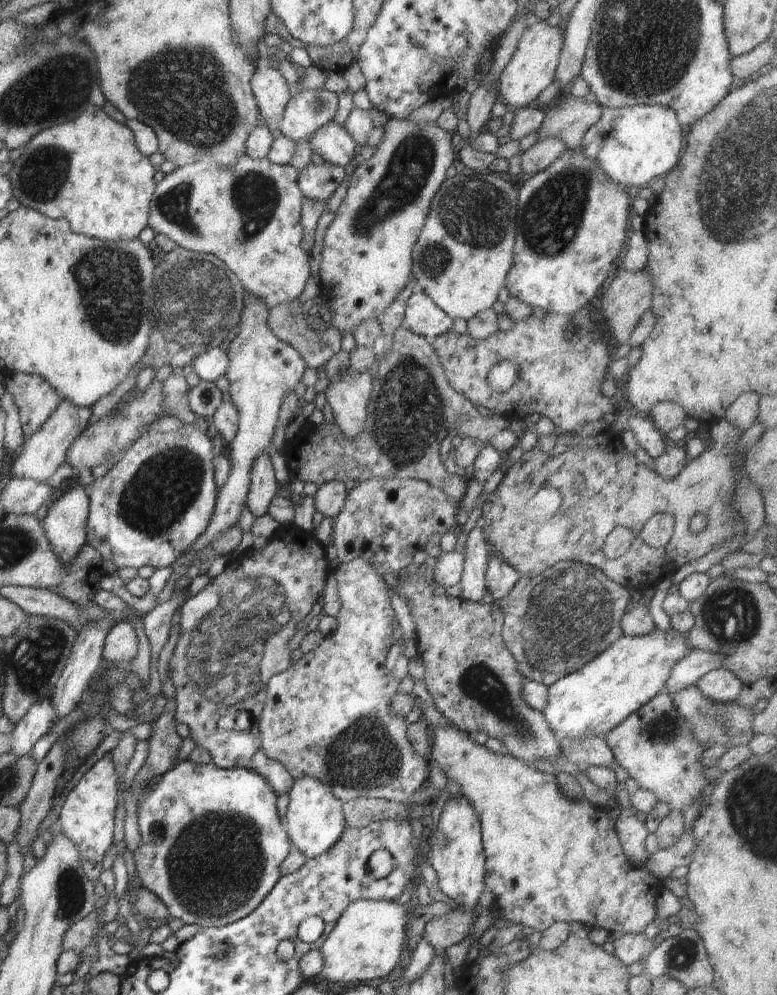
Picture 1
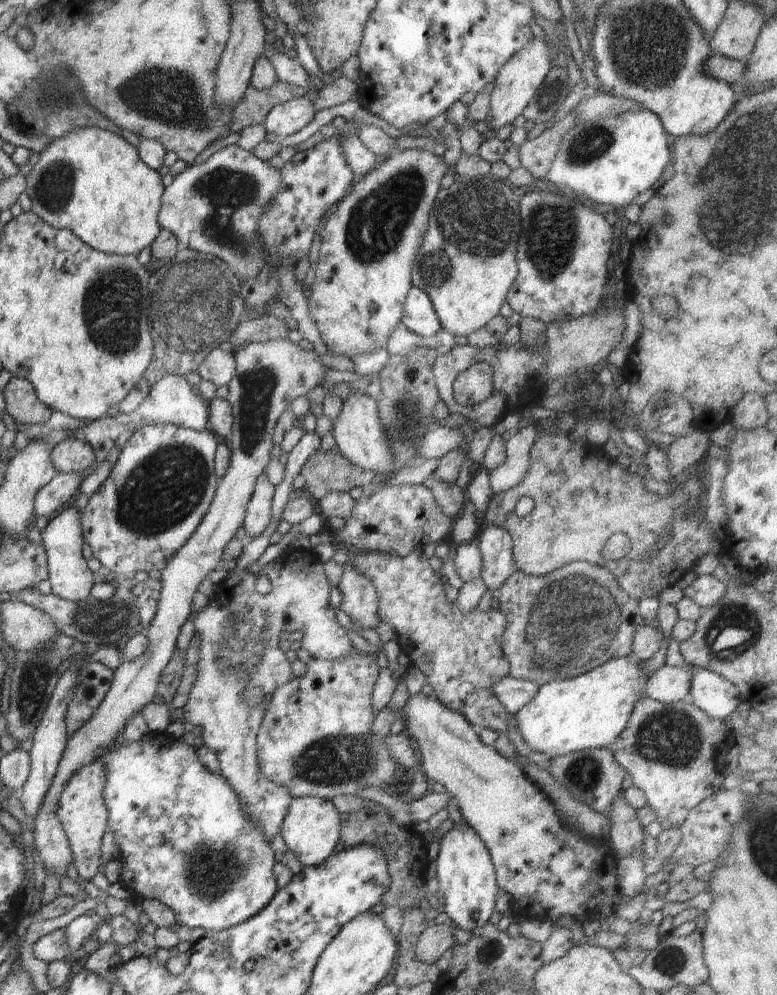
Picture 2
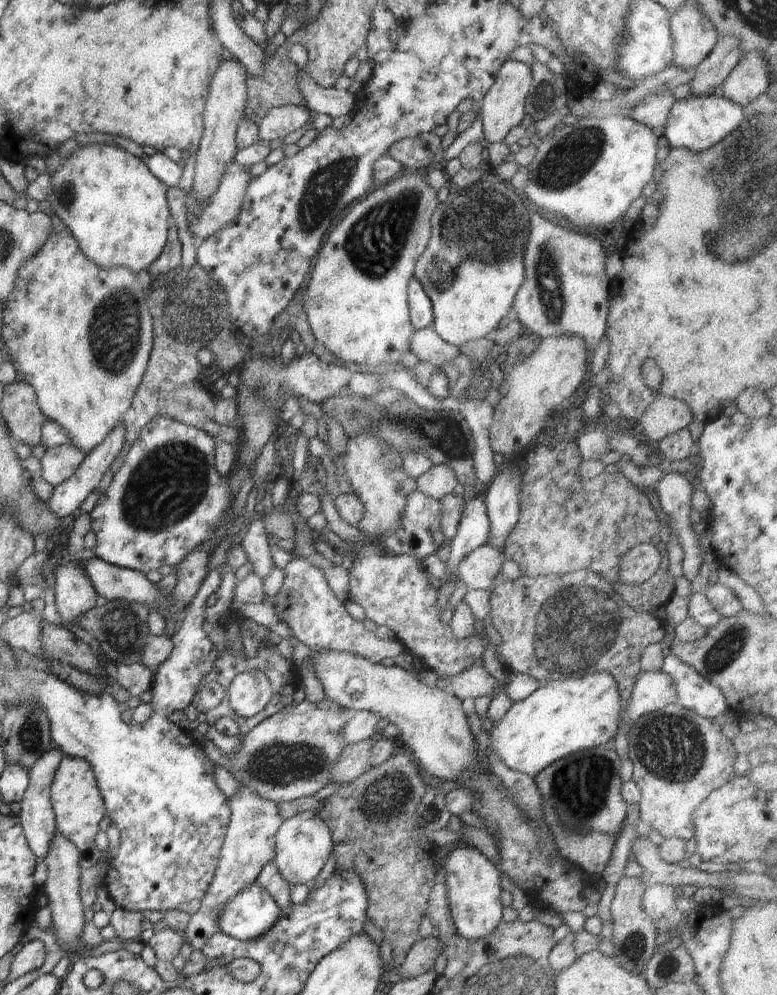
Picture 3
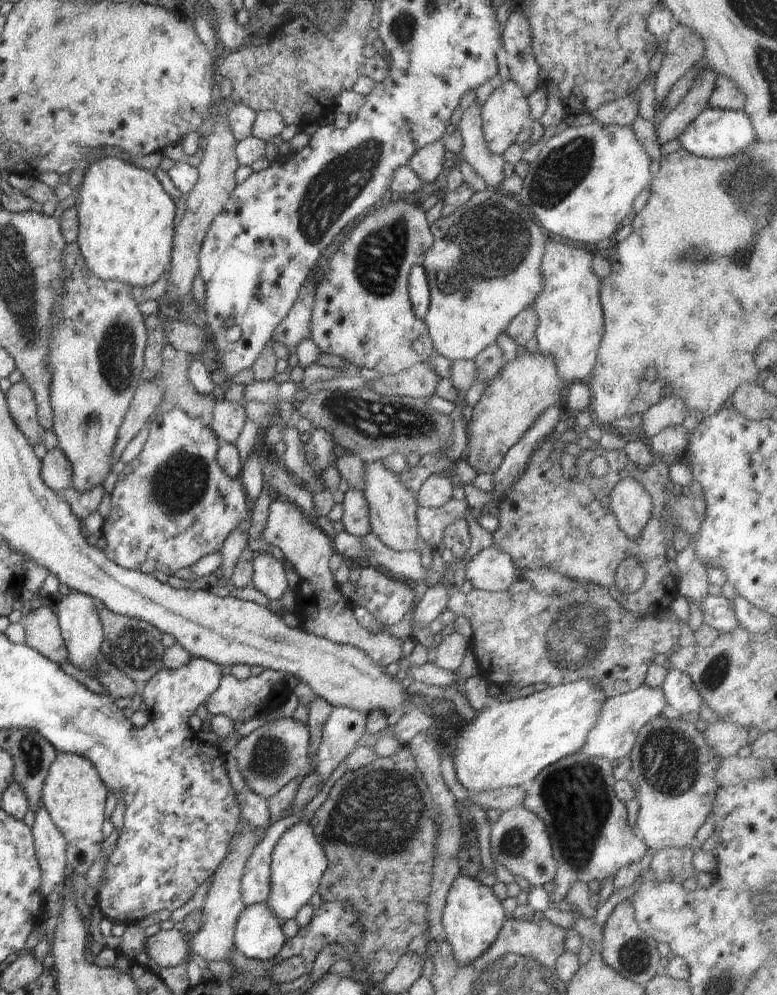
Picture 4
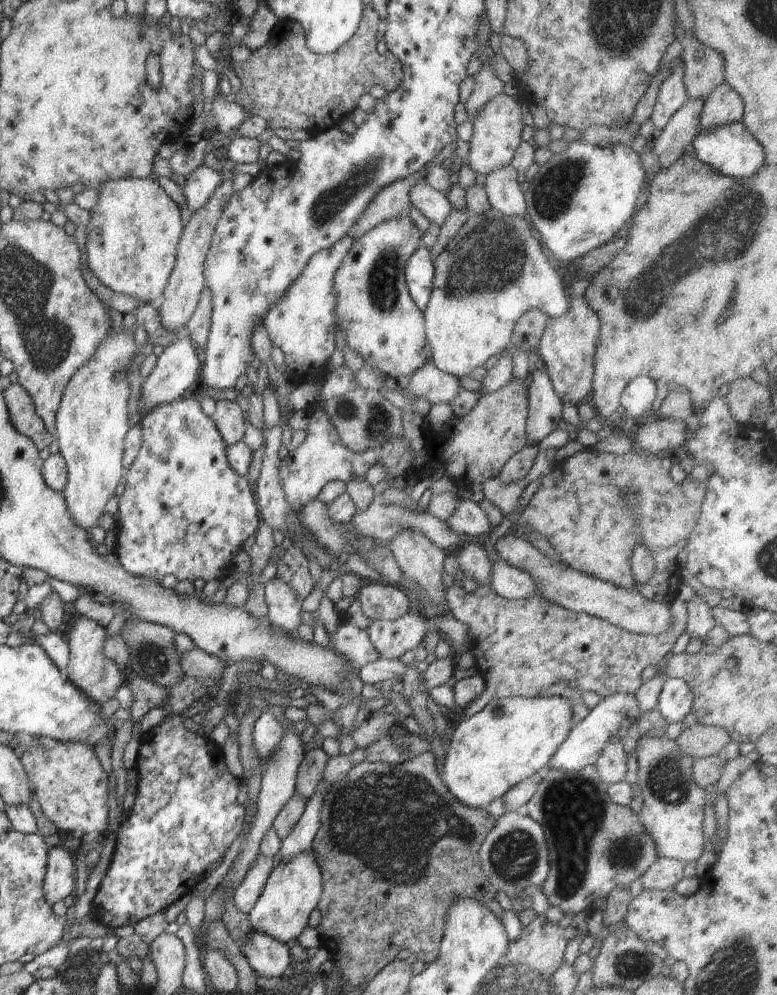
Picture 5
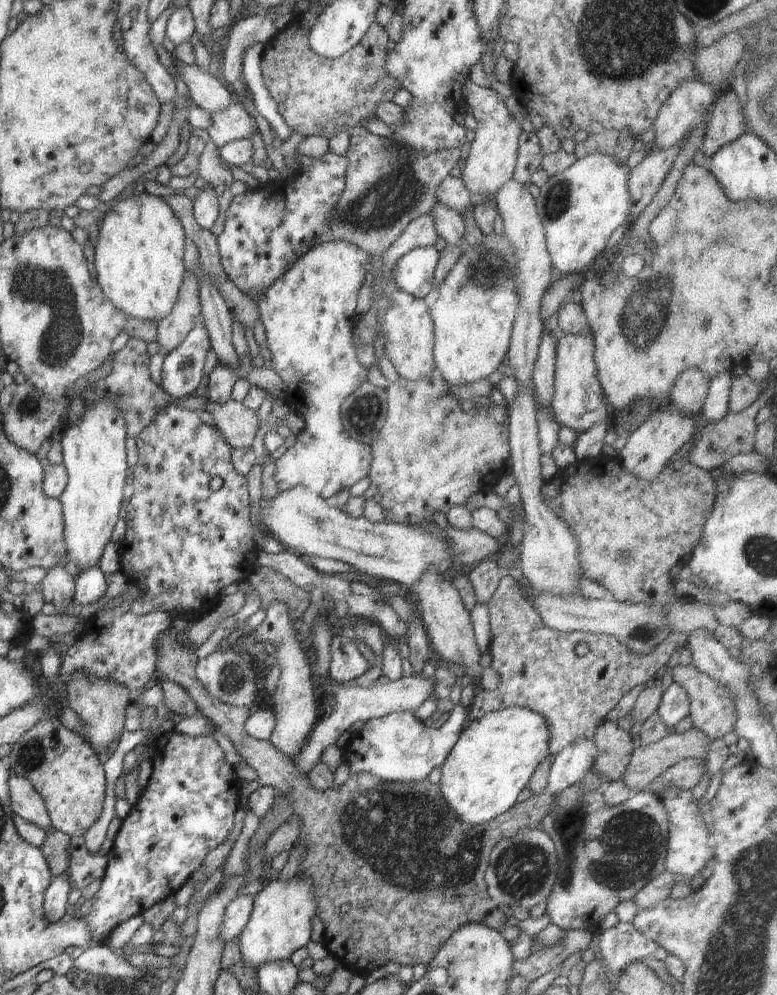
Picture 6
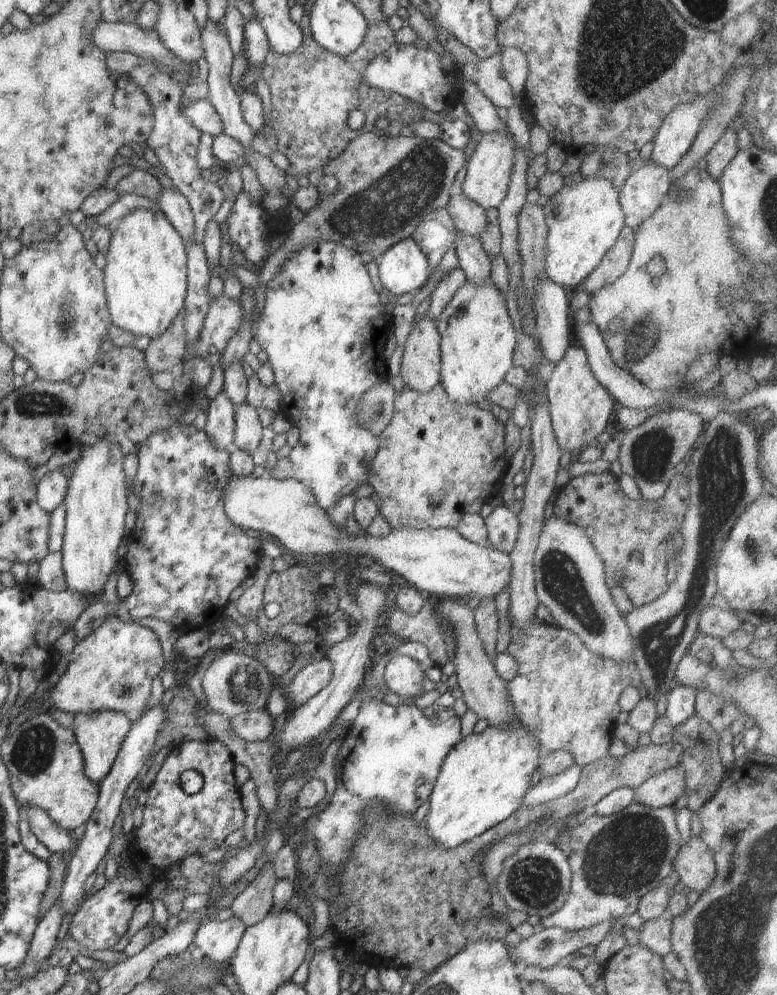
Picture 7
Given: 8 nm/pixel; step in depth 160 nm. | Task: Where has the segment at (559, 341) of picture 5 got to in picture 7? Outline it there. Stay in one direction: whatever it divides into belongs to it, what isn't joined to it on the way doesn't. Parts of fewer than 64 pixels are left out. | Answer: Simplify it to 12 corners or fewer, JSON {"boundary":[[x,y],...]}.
{"boundary":[[569,346],[545,387],[555,439],[575,458],[614,398]]}

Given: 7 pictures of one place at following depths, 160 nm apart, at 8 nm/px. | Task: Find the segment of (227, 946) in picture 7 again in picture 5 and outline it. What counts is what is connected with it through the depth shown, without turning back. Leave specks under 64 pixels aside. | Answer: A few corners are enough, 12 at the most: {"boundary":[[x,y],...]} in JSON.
{"boundary":[[256,857],[233,894],[240,912],[254,908],[273,858]]}

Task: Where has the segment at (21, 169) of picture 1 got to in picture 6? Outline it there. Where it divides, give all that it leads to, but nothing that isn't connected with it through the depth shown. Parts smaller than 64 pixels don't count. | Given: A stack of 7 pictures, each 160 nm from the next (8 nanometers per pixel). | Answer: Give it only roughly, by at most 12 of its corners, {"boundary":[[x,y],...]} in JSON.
{"boundary":[[139,188],[97,221],[105,298],[127,318],[167,317],[187,270],[185,230]]}

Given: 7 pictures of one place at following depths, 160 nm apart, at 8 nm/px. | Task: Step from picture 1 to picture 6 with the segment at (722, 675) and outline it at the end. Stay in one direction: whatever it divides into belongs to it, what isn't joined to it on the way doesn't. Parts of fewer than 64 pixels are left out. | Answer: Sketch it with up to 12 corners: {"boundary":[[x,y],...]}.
{"boundary":[[674,682],[662,693],[658,714],[669,728],[690,716],[690,698]]}

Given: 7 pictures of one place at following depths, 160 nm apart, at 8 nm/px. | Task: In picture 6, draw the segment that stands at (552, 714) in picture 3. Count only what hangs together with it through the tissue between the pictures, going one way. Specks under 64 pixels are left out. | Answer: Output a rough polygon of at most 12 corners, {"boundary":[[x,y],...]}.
{"boundary":[[520,705],[471,720],[438,785],[474,826],[516,804],[551,755]]}

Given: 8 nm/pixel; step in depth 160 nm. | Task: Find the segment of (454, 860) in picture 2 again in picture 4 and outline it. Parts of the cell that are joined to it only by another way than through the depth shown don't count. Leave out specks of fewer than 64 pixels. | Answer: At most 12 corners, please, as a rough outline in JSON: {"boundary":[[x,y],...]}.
{"boundary":[[459,872],[443,908],[459,965],[495,942],[507,919],[501,900]]}

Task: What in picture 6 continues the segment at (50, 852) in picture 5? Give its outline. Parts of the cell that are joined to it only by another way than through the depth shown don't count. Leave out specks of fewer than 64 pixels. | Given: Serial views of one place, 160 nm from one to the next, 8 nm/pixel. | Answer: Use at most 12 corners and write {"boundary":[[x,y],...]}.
{"boundary":[[66,872],[52,875],[44,891],[43,913],[55,923],[71,910],[74,888]]}

